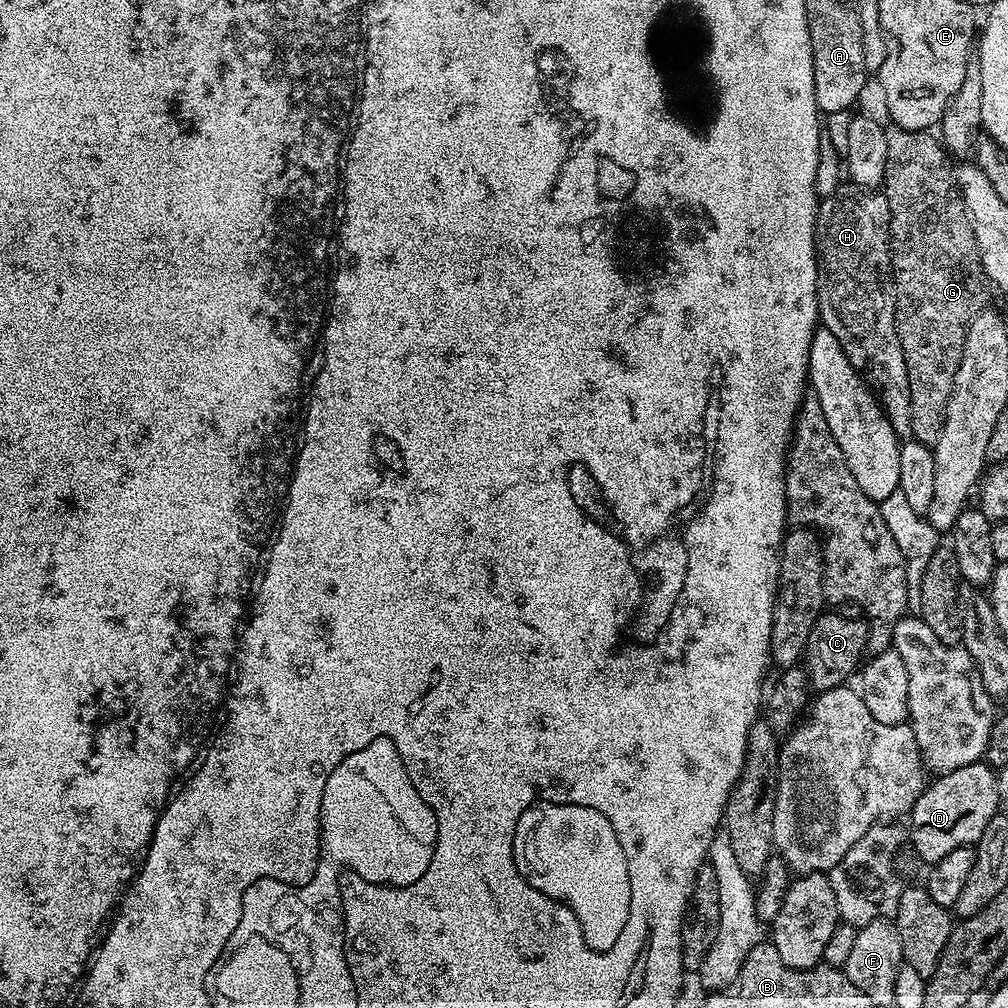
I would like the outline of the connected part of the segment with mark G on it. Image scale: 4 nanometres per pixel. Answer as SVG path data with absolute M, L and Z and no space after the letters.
M888 126L885 127L884 132L886 134L886 174L884 175L882 191L885 200L890 206L891 222L889 224L889 231L890 249L892 252L892 276L896 293L896 333L898 334L898 342L902 346L902 354L906 358L906 374L910 378L911 439L929 446L934 446L938 442L938 438L942 438L942 426L944 425L946 406L948 405L950 394L954 390L954 378L958 374L960 359L964 357L964 343L966 342L968 327L970 326L970 322L974 322L976 315L984 311L986 305L989 303L988 288L990 289L990 281L980 261L980 255L976 249L974 230L972 229L972 220L968 217L968 211L960 193L960 185L956 183L956 174L953 165L951 163L948 165L950 156L944 145L935 135L932 137L933 133L928 130L915 132L914 130Z

